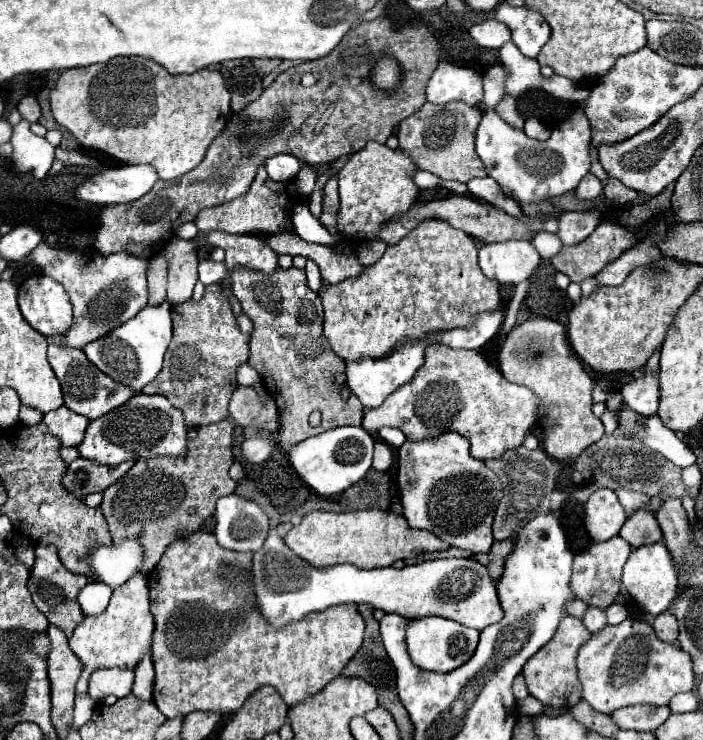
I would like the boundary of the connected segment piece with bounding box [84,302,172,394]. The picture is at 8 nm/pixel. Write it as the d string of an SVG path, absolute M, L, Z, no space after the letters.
M164 302L160 306L146 306L142 308L136 318L124 322L122 326L118 326L116 330L112 330L112 334L98 338L96 342L90 342L84 352L88 356L88 360L106 376L110 376L112 380L128 386L134 394L140 394L142 388L152 382L160 368L162 368L162 360L164 360L164 352L170 344L172 338L172 320L170 320L170 304Z

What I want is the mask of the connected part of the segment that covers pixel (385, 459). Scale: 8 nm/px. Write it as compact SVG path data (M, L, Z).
M382 440L375 442L372 468L384 472L392 466L392 462L394 462L394 450L390 448L390 445Z

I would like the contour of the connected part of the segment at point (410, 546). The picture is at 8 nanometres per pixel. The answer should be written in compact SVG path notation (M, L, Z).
M356 510L356 512L310 512L302 518L298 526L294 526L284 536L286 546L304 562L316 568L330 568L336 564L354 564L356 568L380 568L392 566L396 560L414 558L426 552L446 550L446 544L440 542L428 530L410 528L406 518L390 512L390 510Z

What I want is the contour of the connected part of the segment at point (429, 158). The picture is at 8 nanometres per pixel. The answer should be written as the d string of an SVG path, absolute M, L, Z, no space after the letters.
M452 100L448 104L430 104L426 102L418 112L404 118L398 124L398 140L400 148L416 158L420 170L428 170L442 180L458 180L468 182L478 176L486 176L486 170L474 152L474 136L480 124L482 112L466 102Z

